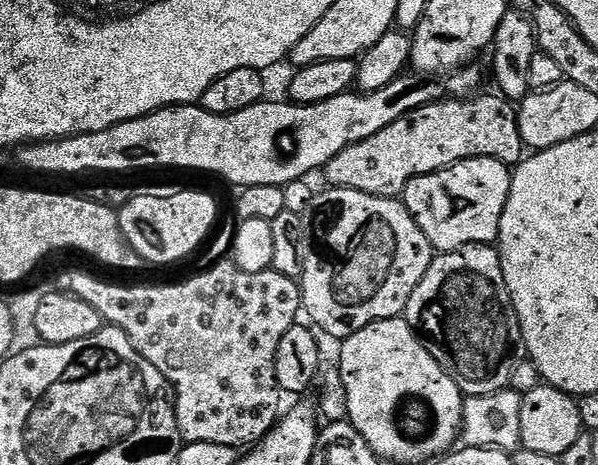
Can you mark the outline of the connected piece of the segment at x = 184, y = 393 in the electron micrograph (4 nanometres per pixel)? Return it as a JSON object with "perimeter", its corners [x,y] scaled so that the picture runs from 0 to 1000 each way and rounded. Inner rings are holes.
{"perimeter":[[[376,559],[376,563],[360,566],[351,581],[343,581],[338,589],[313,600],[311,606],[289,606],[284,615],[201,615],[196,606],[174,606],[172,600],[161,598],[159,591],[147,589],[142,581],[109,581],[95,598],[94,622],[100,630],[122,632],[132,645],[152,654],[152,662],[159,662],[159,671],[166,671],[171,695],[197,701],[201,710],[212,714],[212,723],[222,746],[232,757],[232,766],[239,766],[239,774],[253,774],[253,783],[259,783],[259,791],[266,791],[266,800],[273,800],[273,809],[284,826],[288,854],[293,858],[296,918],[303,931],[304,953],[331,951],[333,955],[416,963],[435,951],[462,916],[467,884],[472,880],[473,843],[463,832],[460,766],[467,731],[473,731],[473,714],[480,714],[480,705],[487,705],[498,690],[497,673],[502,677],[507,667],[498,600],[473,594],[455,576],[440,585],[406,585],[406,576],[395,572],[390,561]]]}

